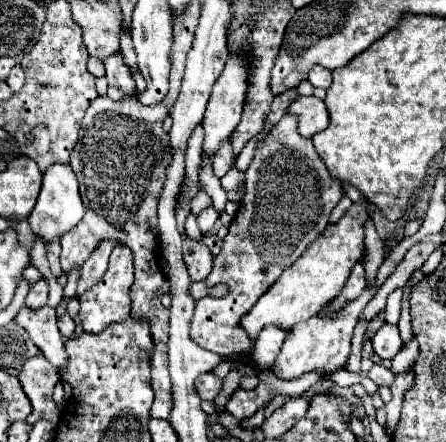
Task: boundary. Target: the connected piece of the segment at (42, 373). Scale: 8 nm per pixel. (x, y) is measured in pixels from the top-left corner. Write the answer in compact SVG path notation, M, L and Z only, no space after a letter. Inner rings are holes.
M37 354L23 364L19 382L33 406L33 412L25 422L35 424L37 420L49 420L57 424L61 418L61 410L53 402L53 388L59 382L57 368L51 366L43 354Z

